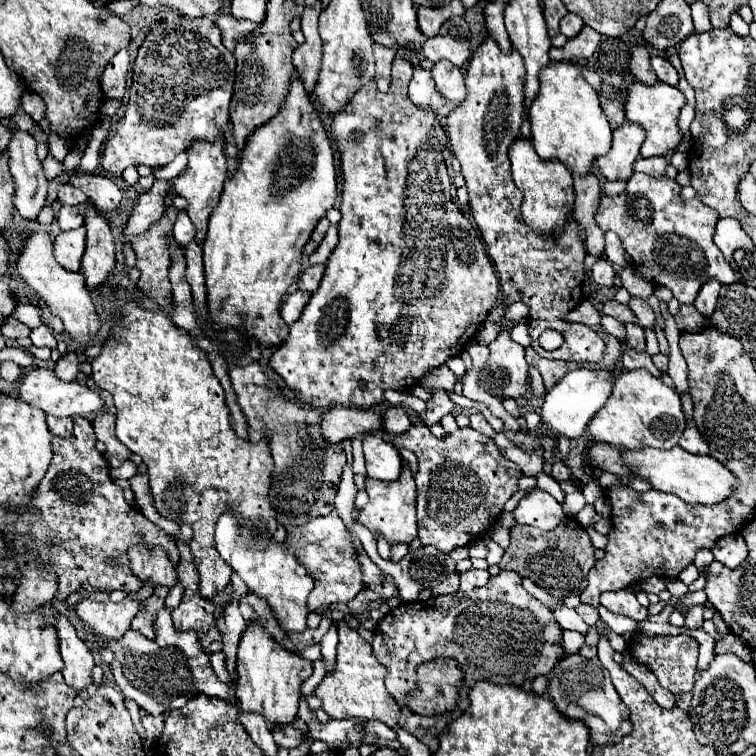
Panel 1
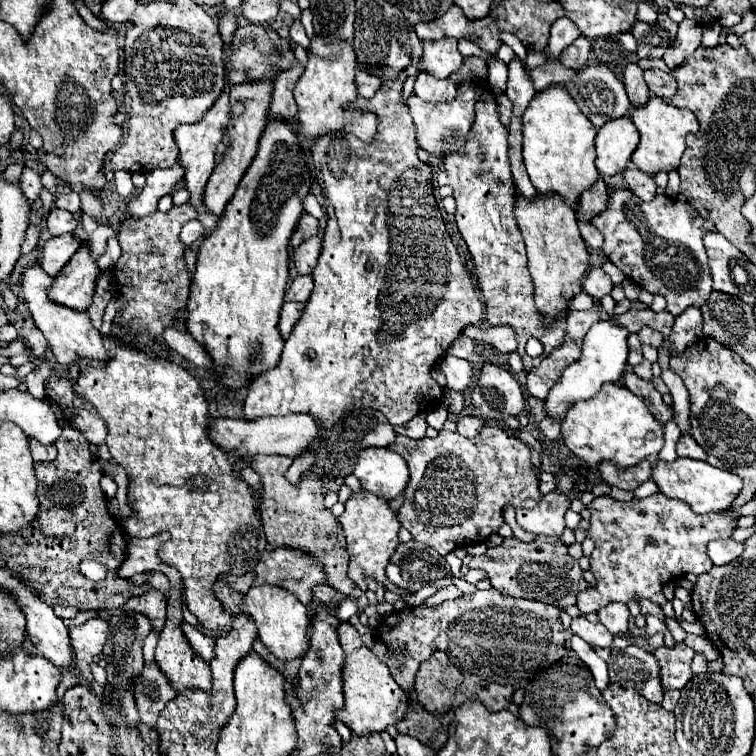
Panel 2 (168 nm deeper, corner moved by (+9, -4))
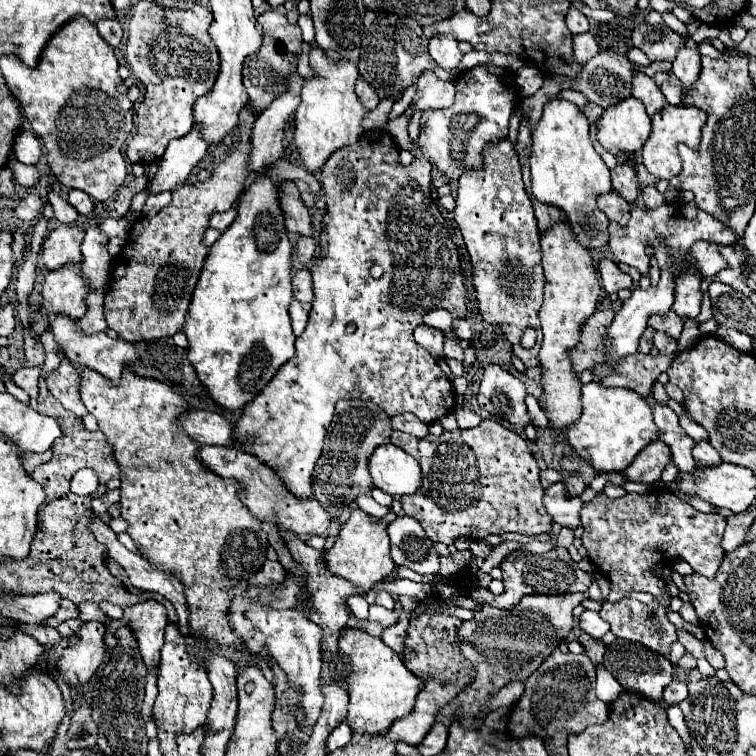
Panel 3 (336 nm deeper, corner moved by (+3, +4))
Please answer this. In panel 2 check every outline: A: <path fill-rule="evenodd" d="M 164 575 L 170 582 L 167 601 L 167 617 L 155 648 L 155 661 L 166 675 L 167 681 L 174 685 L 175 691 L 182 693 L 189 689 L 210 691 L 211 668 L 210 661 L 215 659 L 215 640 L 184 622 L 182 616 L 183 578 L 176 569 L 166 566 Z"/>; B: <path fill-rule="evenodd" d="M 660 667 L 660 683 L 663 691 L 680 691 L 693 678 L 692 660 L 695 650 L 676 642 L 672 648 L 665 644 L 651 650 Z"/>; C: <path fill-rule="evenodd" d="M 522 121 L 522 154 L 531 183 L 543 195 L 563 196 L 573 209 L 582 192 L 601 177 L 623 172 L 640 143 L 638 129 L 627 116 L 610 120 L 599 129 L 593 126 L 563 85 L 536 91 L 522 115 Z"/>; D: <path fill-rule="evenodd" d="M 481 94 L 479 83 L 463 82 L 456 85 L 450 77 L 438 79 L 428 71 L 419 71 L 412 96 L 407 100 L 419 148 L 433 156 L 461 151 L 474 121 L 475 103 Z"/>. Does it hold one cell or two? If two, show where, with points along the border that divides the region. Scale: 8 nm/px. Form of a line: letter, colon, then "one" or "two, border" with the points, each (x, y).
A: two, border (184, 622), (180, 626), (182, 633), (190, 646), (208, 663)
B: one
C: two, border (597, 129), (594, 140), (594, 165), (600, 177)
D: two, border (457, 85), (453, 99), (444, 103), (424, 100), (413, 92)

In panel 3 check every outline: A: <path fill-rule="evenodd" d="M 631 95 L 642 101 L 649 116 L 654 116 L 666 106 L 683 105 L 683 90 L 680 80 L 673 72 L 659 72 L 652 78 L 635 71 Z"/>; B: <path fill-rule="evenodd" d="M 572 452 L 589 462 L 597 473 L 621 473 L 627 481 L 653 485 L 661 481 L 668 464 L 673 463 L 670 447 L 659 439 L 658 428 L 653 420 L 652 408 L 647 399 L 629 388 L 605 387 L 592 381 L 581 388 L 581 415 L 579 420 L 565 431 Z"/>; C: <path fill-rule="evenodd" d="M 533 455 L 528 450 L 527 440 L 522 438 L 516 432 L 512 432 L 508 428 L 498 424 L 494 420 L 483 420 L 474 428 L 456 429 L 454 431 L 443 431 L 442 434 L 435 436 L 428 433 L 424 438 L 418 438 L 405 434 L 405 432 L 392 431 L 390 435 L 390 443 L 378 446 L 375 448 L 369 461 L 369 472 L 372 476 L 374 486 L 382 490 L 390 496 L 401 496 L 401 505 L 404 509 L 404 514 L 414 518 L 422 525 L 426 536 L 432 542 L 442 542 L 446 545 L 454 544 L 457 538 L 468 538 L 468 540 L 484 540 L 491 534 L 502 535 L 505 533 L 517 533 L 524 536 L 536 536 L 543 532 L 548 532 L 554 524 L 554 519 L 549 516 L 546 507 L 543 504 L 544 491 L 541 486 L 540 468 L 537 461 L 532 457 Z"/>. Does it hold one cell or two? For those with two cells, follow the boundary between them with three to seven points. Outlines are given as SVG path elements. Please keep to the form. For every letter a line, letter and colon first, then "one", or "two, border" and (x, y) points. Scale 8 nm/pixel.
A: two, border (653, 78), (660, 93), (669, 104)
B: two, border (658, 439), (656, 438), (651, 441), (622, 473)
C: two, border (390, 443), (409, 453), (421, 469), (419, 488), (414, 493), (401, 496)

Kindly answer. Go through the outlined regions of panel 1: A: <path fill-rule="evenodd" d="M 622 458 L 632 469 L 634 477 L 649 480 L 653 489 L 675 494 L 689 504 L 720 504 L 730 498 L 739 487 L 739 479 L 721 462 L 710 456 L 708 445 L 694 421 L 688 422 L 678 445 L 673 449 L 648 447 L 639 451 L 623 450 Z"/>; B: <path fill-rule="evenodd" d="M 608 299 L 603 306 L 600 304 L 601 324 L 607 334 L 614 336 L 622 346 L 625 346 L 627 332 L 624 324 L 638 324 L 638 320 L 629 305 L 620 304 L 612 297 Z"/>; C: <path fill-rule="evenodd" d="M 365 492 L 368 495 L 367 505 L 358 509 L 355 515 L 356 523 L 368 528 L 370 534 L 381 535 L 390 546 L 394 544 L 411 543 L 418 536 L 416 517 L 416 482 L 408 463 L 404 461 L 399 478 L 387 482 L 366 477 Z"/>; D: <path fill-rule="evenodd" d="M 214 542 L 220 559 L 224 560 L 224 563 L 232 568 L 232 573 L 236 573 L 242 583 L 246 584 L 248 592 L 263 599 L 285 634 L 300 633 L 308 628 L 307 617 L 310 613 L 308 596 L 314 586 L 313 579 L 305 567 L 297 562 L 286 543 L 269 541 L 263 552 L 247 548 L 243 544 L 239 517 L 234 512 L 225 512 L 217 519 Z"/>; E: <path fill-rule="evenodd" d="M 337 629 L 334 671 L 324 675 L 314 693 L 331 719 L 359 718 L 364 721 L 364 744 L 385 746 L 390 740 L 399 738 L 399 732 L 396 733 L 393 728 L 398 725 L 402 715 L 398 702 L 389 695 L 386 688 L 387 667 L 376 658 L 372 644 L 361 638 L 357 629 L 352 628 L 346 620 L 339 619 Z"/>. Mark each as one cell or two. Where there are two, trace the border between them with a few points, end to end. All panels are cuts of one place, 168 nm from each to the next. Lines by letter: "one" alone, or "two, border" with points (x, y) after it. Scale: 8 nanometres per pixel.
A: two, border (677, 445), (692, 453), (709, 455)
B: two, border (602, 315), (612, 316), (623, 325)
C: one
D: one
E: two, border (364, 721), (379, 720), (392, 729)

